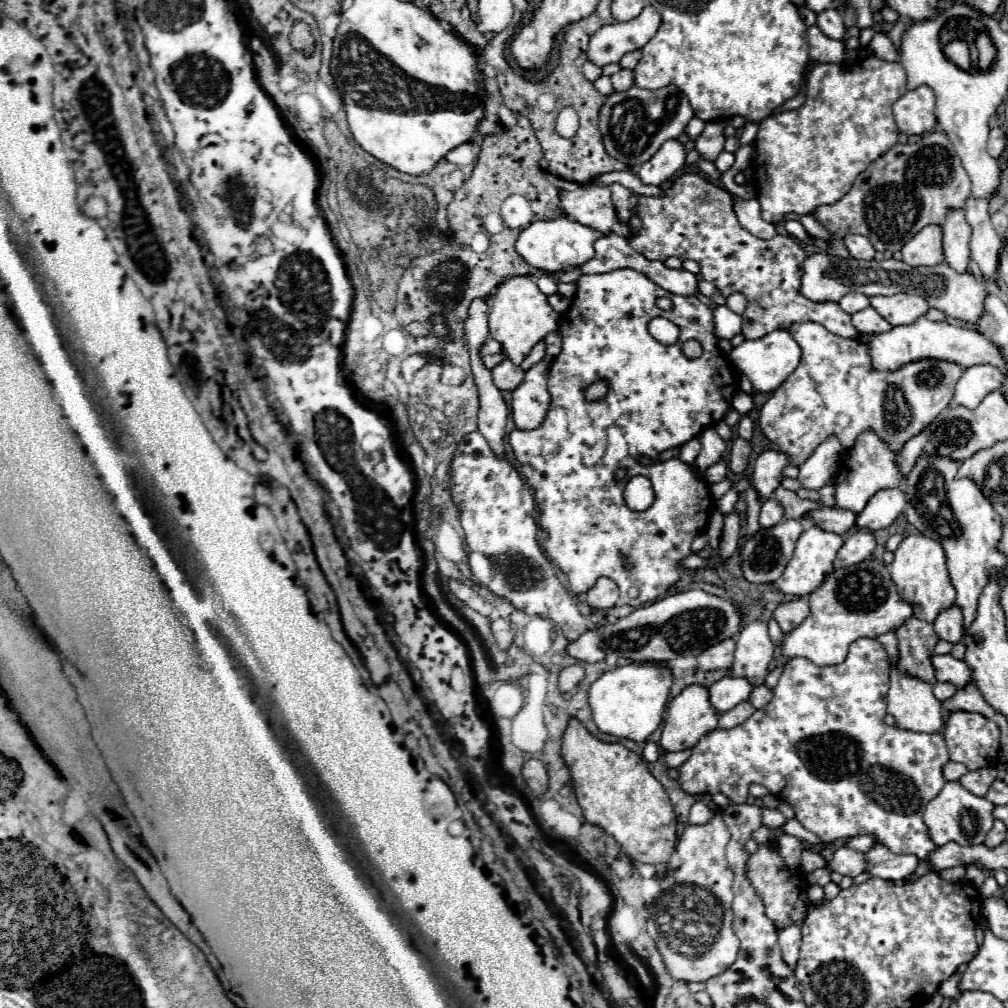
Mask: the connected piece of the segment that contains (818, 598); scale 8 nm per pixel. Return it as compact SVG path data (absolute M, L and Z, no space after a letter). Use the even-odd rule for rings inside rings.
M866 559L858 565L836 569L832 575L826 577L826 581L816 591L810 593L810 615L802 621L802 625L798 625L798 629L792 629L784 637L782 651L788 657L806 657L806 659L814 661L816 665L838 665L848 657L848 647L852 641L856 641L860 637L874 639L882 633L896 631L912 615L914 615L914 609L910 603L904 603L900 599L888 567L884 563L876 563L872 559Z

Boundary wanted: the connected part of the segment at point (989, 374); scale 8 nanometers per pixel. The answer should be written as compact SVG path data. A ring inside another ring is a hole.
M974 365L974 367L968 367L964 371L964 375L958 379L956 383L956 393L954 393L954 401L958 405L964 405L968 409L976 409L980 405L980 401L990 393L990 391L996 391L1000 385L1004 383L1004 373L994 367L994 365Z

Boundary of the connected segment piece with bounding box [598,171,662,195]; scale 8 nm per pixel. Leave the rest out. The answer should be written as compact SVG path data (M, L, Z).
M622 171L622 173L604 173L602 177L598 177L598 183L600 183L600 185L620 183L620 185L632 189L632 191L638 193L638 195L658 195L658 193L662 193L660 187L644 185L644 183L642 183L634 173L630 173L630 171Z

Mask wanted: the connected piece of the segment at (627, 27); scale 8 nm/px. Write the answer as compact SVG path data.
M646 5L644 11L626 23L614 23L598 29L590 39L588 59L598 67L618 63L626 53L642 49L660 29L662 17L656 7Z

